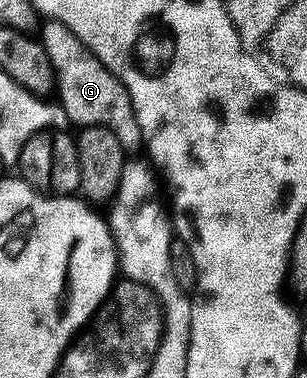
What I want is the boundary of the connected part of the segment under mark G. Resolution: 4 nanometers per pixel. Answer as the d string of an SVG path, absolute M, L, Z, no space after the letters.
M47 20L44 25L41 43L55 71L57 100L68 121L78 126L102 124L117 134L117 142L121 142L124 153L138 153L135 151L144 147L143 135L123 83L83 45L69 26L56 20Z

